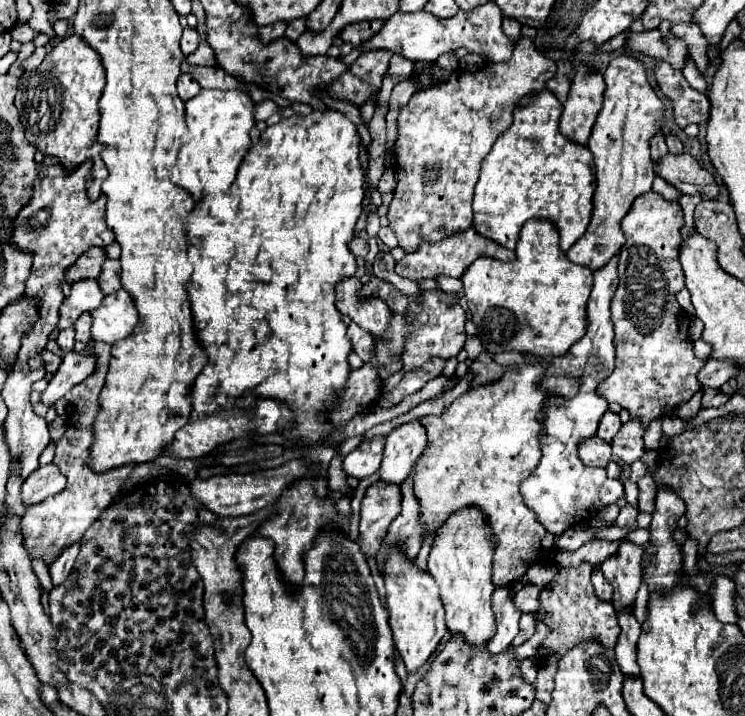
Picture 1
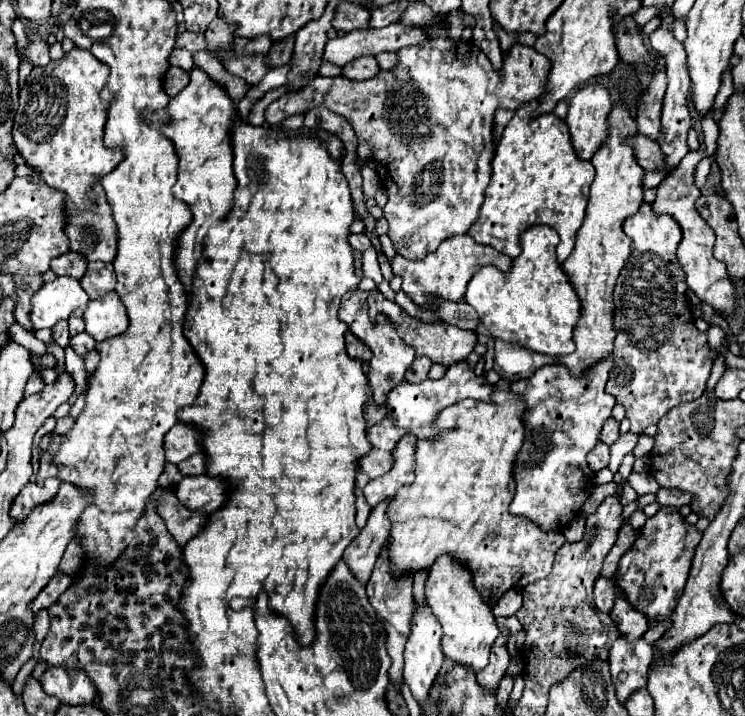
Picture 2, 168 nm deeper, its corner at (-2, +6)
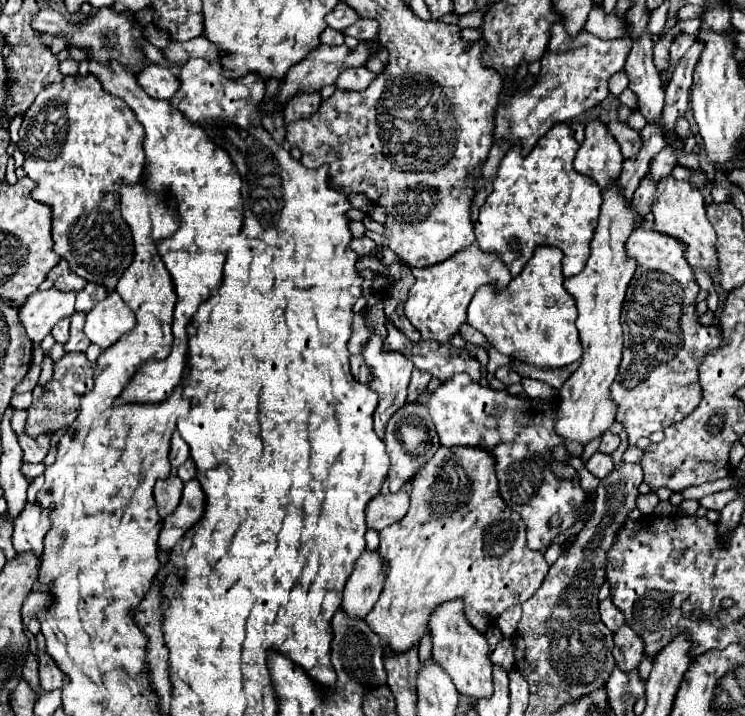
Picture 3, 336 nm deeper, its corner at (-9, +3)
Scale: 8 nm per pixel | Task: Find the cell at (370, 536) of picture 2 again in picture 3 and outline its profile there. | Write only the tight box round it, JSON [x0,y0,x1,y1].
[342,551,386,619]

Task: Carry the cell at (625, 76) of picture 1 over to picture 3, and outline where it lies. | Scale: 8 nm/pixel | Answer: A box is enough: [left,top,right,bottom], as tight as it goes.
[554,183,636,457]

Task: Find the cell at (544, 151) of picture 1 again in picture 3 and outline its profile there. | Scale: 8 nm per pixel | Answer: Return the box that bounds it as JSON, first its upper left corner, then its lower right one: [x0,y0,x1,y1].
[474,123,602,277]

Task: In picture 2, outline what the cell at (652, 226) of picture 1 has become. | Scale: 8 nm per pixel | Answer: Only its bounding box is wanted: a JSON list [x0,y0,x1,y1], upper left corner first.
[605,204,717,434]

